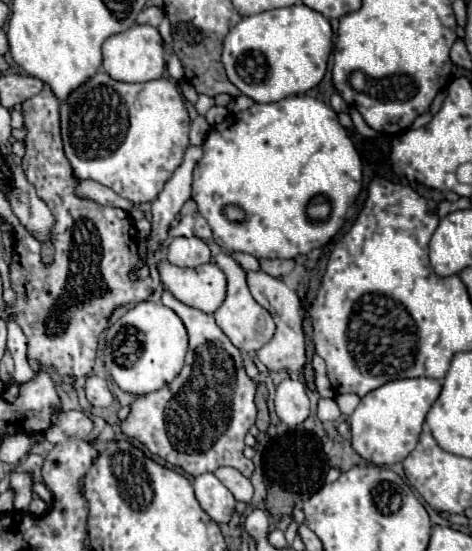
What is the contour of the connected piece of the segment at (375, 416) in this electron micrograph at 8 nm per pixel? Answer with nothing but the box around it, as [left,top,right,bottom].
[350,378,442,466]

